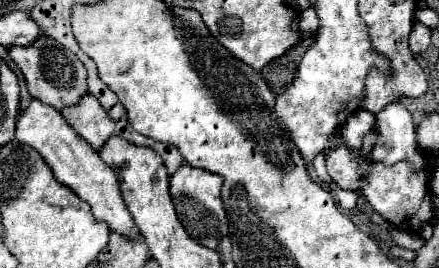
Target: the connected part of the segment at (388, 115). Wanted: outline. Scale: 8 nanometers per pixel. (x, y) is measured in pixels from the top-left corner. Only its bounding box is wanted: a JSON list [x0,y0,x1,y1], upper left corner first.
[369,101,423,169]

